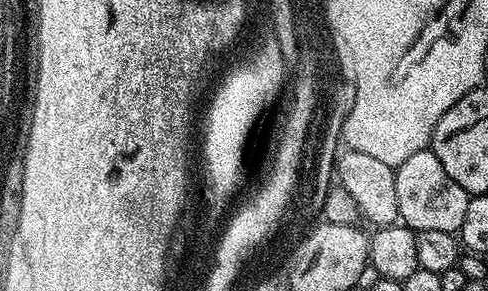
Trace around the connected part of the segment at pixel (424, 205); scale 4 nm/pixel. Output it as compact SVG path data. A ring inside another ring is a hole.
M430 148L416 151L416 155L404 159L404 163L397 165L394 174L396 175L396 203L401 224L413 229L417 234L424 231L448 231L457 234L461 230L464 215L468 212L471 194L466 193L464 187L460 187L460 183L456 183L456 179L452 179L452 175L448 175L448 171L444 171L440 159L436 159L436 155Z

